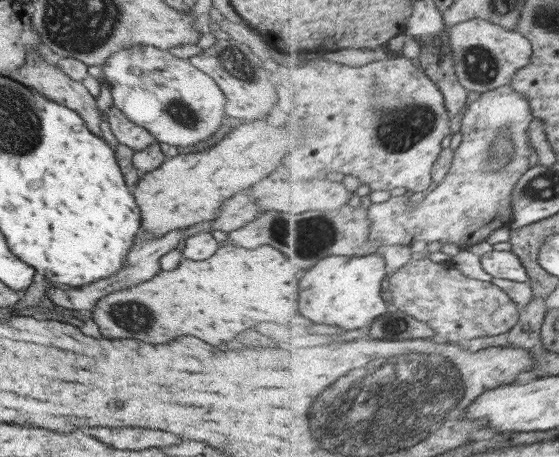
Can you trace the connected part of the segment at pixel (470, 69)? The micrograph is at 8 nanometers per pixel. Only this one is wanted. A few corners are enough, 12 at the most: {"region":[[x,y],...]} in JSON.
{"region":[[478,18],[448,27],[470,92],[511,85],[533,60],[518,29]]}

